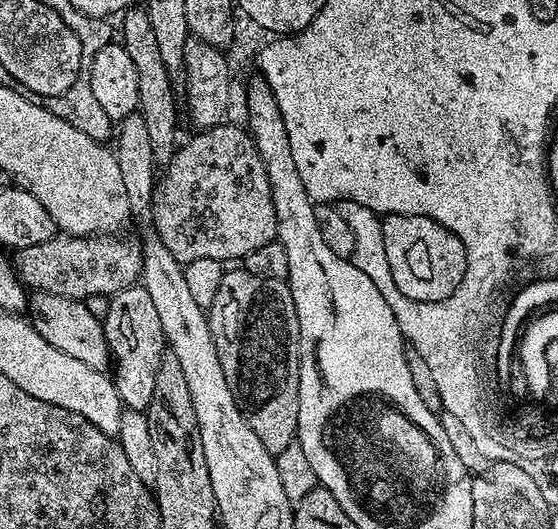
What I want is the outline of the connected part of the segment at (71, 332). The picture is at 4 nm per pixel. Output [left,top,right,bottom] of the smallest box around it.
[26,291,110,373]

